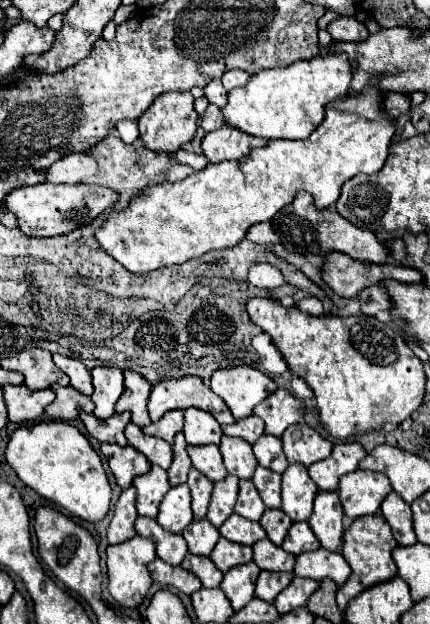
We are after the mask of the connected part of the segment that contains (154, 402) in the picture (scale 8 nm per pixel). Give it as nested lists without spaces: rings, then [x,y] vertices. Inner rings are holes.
[[[192,375],[182,379],[160,381],[158,385],[154,385],[148,399],[148,413],[152,421],[158,421],[166,411],[172,411],[172,409],[184,411],[188,407],[196,407],[212,413],[214,419],[222,425],[234,423],[234,417],[228,411],[228,407],[222,403],[222,399],[214,395],[212,389],[204,385],[202,379]]]

